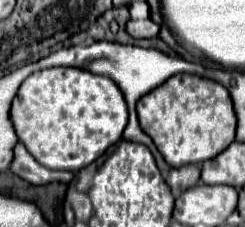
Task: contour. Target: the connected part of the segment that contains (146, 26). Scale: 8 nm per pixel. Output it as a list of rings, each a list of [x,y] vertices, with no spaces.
[[[130,20],[126,24],[126,32],[132,38],[154,38],[154,36],[158,36],[158,30],[160,30],[160,26],[154,24],[152,20]]]

